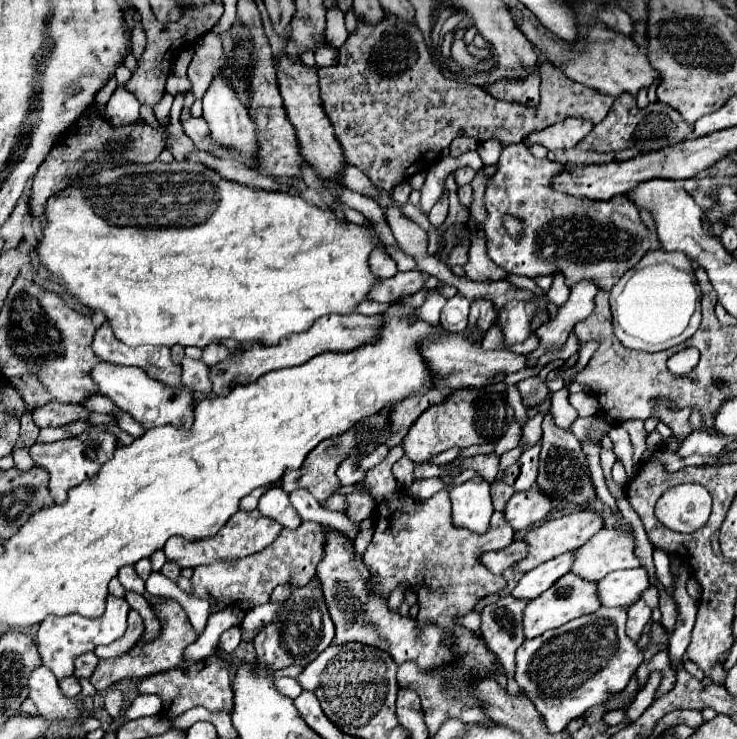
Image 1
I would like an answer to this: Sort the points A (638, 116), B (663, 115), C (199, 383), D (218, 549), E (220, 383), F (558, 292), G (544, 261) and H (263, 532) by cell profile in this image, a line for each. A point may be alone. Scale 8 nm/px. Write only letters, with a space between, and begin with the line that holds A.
A B
C
D H
E
F
G

